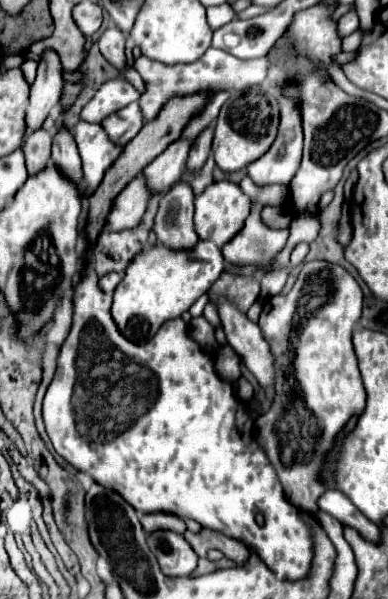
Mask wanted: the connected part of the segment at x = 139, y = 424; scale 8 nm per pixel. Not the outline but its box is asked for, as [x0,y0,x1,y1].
[42,253,314,579]

